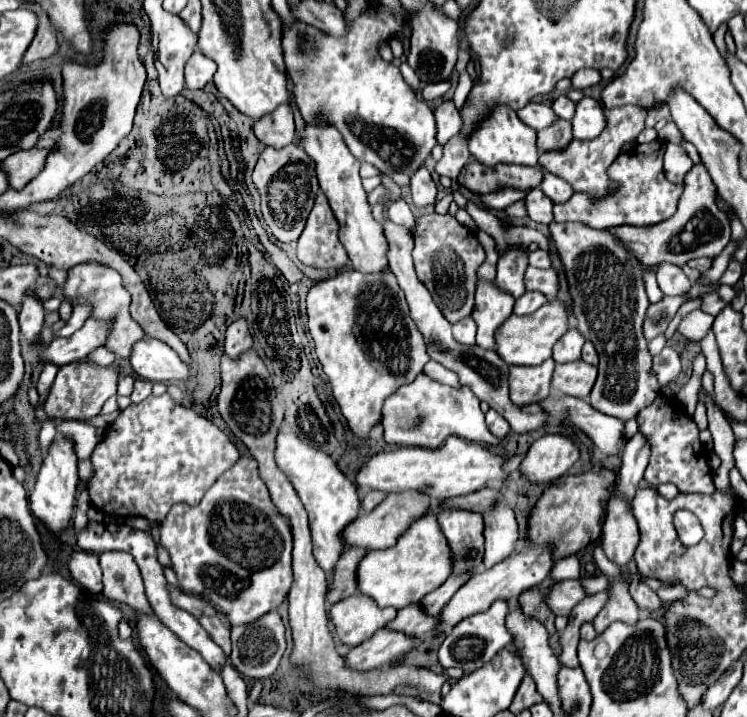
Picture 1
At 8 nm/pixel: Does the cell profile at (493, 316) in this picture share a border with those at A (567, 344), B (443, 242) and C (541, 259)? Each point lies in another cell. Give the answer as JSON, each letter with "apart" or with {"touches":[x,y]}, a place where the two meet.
{"A":"apart","B":{"touches":[473,298]},"C":"apart"}

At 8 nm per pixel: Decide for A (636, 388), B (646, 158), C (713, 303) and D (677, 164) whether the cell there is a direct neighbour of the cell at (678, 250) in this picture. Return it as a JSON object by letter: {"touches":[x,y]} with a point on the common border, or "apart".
{"A":{"touches":[626,247]},"B":{"touches":[652,224]},"C":"apart","D":{"touches":[686,173]}}

